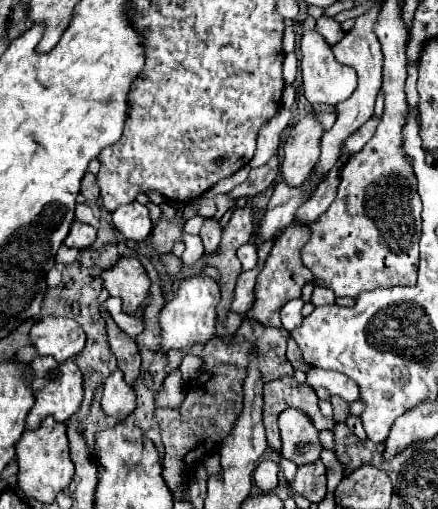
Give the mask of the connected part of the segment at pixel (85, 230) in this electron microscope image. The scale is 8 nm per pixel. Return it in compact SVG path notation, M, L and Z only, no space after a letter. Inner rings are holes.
M75 220L75 222L71 224L69 236L65 238L65 246L67 246L67 248L85 250L85 248L89 248L89 246L95 242L95 238L97 238L97 230L95 230L93 226Z

